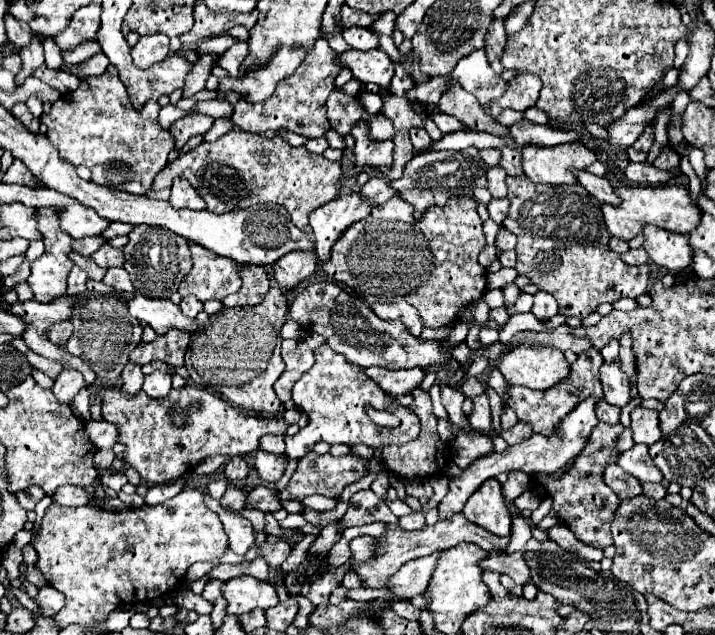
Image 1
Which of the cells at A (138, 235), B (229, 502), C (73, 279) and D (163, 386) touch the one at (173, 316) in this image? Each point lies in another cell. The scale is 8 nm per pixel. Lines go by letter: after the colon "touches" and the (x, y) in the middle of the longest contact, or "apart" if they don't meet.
A: touches (151, 297)
B: apart
C: apart
D: apart

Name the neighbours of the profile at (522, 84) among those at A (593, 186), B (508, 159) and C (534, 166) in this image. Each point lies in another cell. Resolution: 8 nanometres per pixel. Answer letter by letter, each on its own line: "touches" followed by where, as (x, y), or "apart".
A: apart
B: apart
C: apart

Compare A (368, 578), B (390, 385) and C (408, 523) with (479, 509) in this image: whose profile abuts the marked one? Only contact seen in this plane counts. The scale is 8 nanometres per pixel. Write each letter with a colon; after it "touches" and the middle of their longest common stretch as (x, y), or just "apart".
A: touches (482, 527)
B: apart
C: apart

